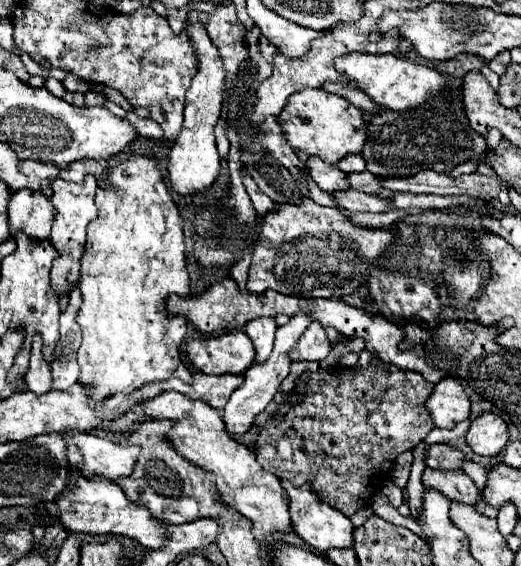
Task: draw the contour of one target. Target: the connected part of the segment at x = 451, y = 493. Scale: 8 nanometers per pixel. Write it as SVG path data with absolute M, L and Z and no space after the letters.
M424 468L422 484L426 488L436 488L450 500L460 500L464 504L478 502L478 488L470 476L464 472L444 472L444 470L430 470Z

